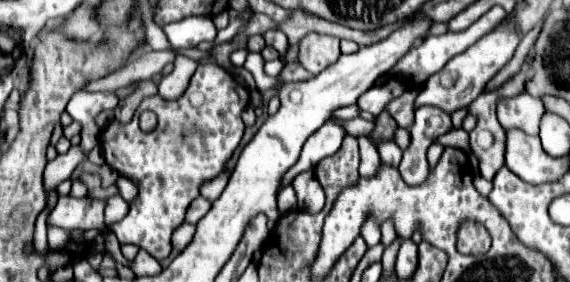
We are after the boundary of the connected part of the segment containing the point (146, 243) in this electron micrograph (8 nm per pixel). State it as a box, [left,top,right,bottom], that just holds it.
[99,64,247,260]

